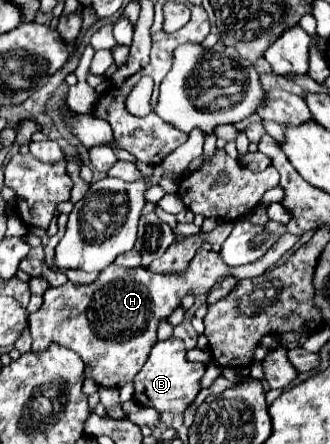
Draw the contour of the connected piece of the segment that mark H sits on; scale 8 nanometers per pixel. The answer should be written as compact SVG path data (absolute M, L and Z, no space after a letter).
M294 234L282 236L264 258L250 264L246 270L240 270L240 266L230 270L218 252L206 252L202 248L194 256L194 262L190 262L190 270L186 270L188 274L182 274L182 278L174 278L174 274L154 274L142 266L122 268L112 264L102 270L102 274L92 284L82 286L66 282L60 288L48 288L44 292L42 308L28 316L34 338L32 350L42 350L50 342L58 342L64 348L74 350L84 360L84 364L92 366L96 384L122 388L124 384L130 384L142 370L152 346L158 340L158 322L168 318L170 312L180 306L180 300L186 294L208 294L224 274L232 274L236 278L260 276L266 272L266 268L274 266L298 240L300 236Z

